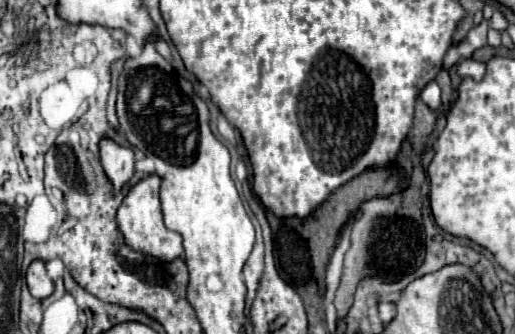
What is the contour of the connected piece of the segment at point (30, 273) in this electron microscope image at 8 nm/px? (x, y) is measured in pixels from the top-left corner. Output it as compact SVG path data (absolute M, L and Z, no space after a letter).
M35 260L27 270L27 286L33 298L49 298L55 292L53 280L47 276L45 264L41 260Z

